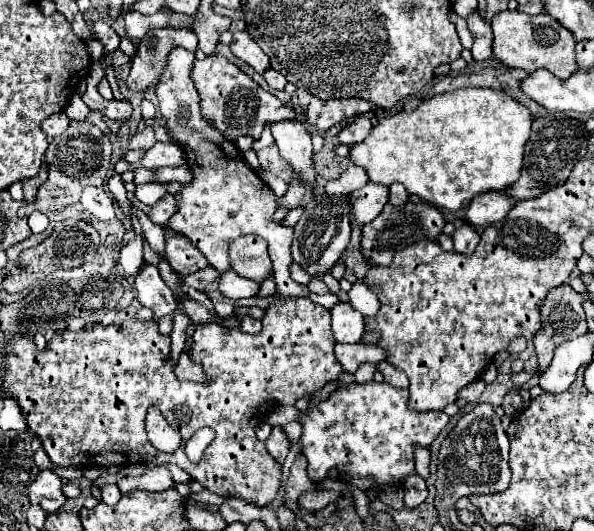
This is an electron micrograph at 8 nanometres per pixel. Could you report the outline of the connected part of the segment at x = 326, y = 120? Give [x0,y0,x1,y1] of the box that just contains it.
[305,98,371,130]

